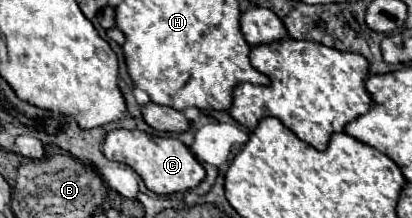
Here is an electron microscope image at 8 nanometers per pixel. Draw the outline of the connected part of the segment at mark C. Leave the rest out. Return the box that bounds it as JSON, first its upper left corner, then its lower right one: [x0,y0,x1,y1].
[102,130,206,194]

